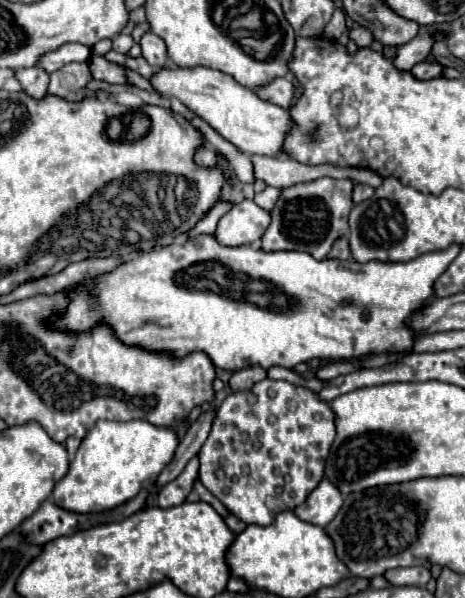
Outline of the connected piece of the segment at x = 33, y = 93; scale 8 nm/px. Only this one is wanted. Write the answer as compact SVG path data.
M36 65L30 69L18 69L16 79L20 81L22 91L28 93L30 97L44 97L48 91L50 73L46 73L40 65Z

